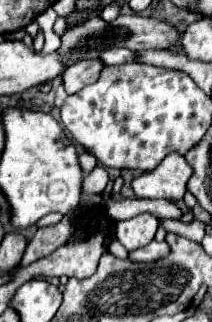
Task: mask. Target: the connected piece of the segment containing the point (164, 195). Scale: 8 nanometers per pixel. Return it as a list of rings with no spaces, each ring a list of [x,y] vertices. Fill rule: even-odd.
[[[170,153],[154,171],[138,175],[132,181],[132,189],[136,197],[180,201],[186,193],[186,183],[190,175],[192,167],[186,163],[184,155]]]

